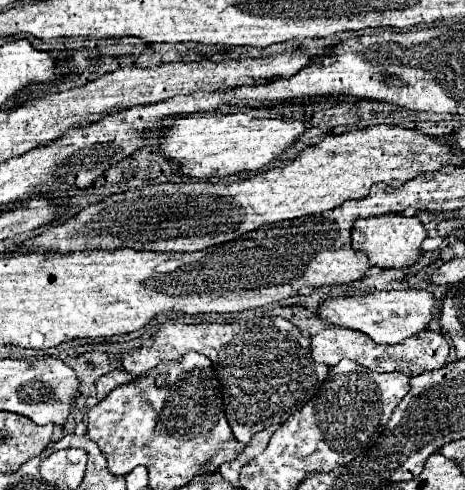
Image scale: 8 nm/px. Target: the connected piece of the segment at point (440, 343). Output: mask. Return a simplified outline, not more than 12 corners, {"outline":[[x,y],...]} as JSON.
{"outline":[[339,326],[311,338],[315,362],[355,360],[373,372],[417,376],[447,364],[449,342],[425,330],[375,344]]}

